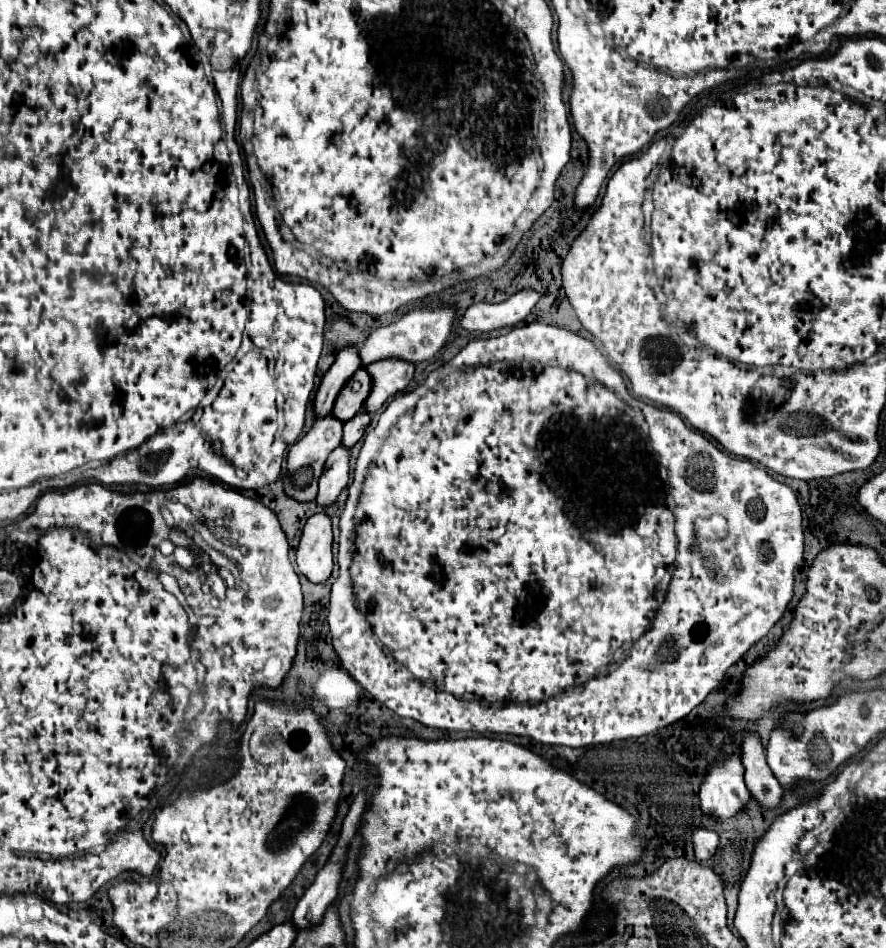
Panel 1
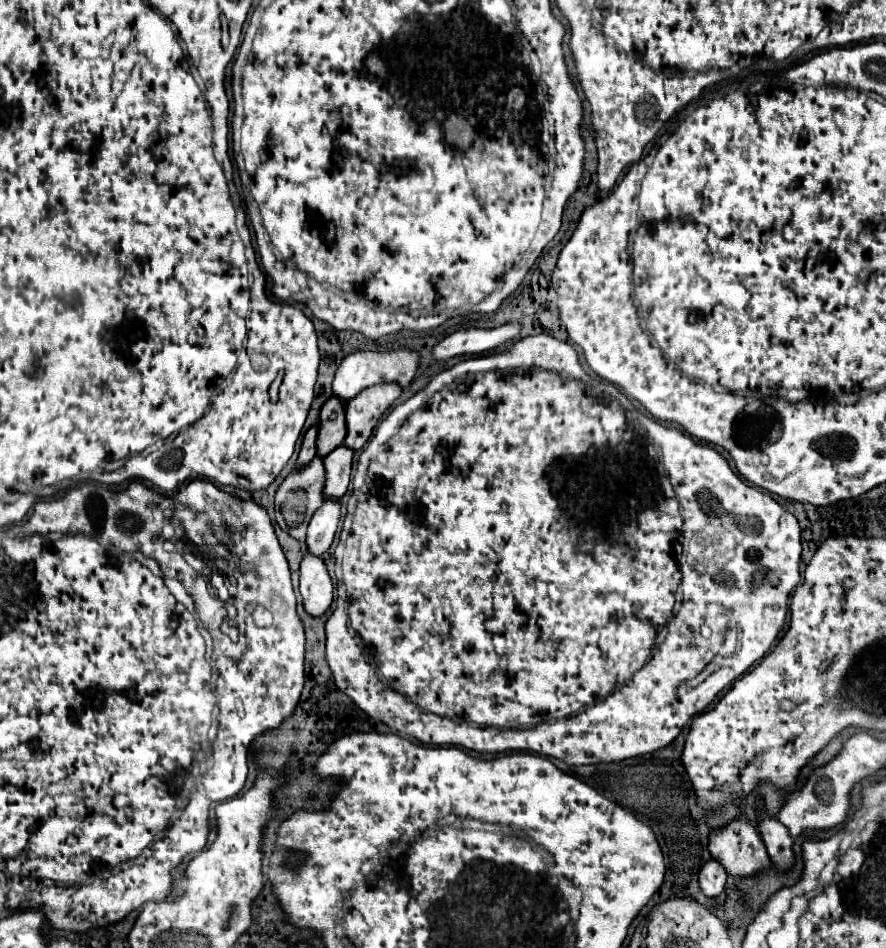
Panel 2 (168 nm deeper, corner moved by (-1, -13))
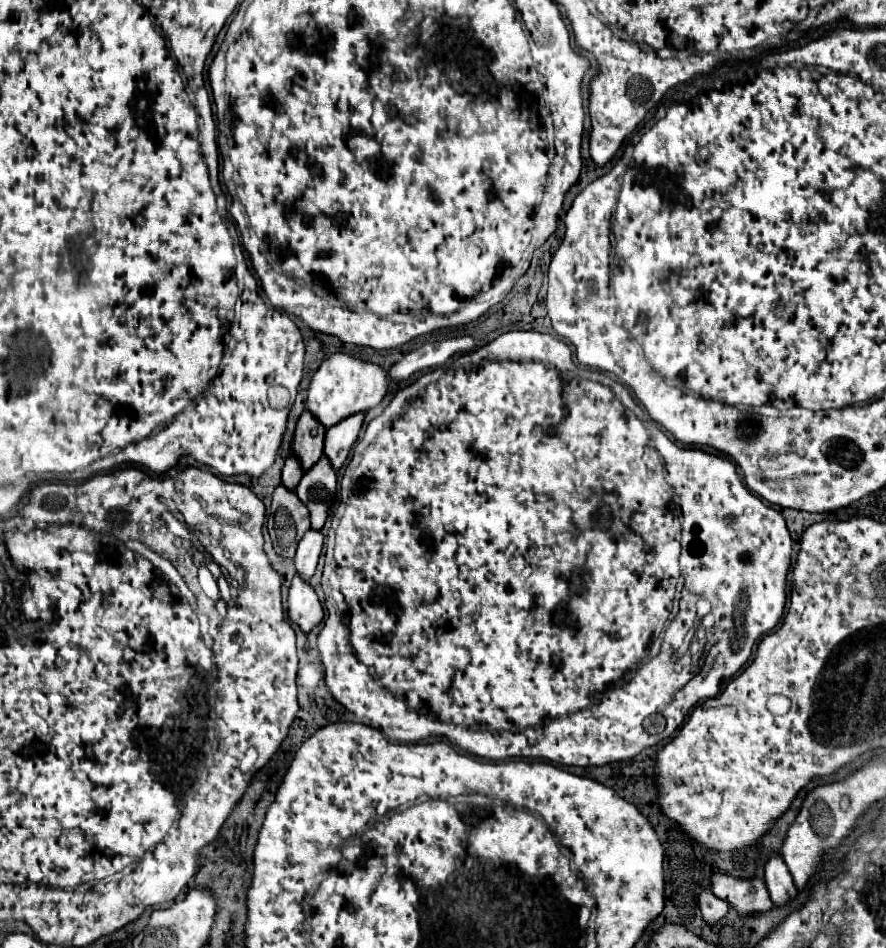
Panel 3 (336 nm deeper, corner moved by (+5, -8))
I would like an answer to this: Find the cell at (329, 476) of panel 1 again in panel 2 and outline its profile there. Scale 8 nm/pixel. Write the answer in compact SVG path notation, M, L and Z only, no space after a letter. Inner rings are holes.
M325 500L319 512L311 518L311 524L307 528L307 552L313 556L323 556L329 546L333 544L337 522L339 522L339 502Z

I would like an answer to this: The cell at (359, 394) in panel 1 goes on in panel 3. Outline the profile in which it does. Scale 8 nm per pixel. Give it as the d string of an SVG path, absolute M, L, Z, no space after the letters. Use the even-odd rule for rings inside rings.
M303 411L297 423L295 441L293 441L293 453L299 457L303 469L309 469L317 459L323 457L323 441L325 441L325 427L309 415L309 411Z

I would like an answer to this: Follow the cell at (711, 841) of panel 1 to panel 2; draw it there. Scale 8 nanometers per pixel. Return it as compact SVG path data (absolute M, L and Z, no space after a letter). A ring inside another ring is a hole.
M713 858L707 860L699 872L699 886L707 898L717 898L725 888L725 880L727 874L723 872L723 868L719 868L719 862Z

